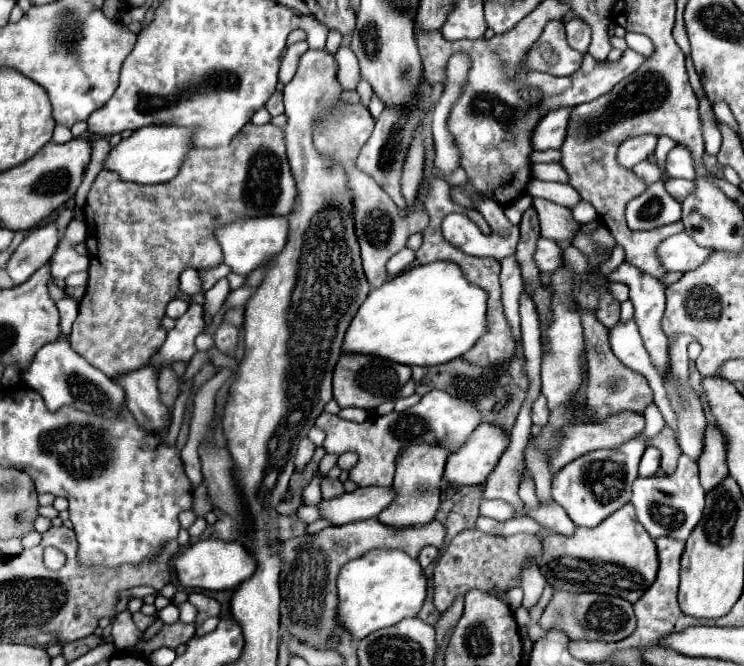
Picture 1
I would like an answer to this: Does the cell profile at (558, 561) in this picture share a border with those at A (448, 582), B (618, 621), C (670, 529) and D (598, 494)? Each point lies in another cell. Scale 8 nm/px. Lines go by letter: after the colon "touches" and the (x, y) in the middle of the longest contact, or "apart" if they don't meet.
A: touches (541, 548)
B: touches (586, 592)
C: touches (640, 522)
D: touches (603, 519)

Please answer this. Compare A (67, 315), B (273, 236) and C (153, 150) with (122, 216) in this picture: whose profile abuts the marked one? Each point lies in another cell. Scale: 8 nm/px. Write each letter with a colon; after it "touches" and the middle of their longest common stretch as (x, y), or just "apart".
A: touches (74, 320)
B: touches (237, 219)
C: touches (148, 183)

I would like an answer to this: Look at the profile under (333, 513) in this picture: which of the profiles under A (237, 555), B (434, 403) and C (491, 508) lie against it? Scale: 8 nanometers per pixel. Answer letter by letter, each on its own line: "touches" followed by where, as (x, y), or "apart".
A: apart
B: touches (375, 485)
C: apart

